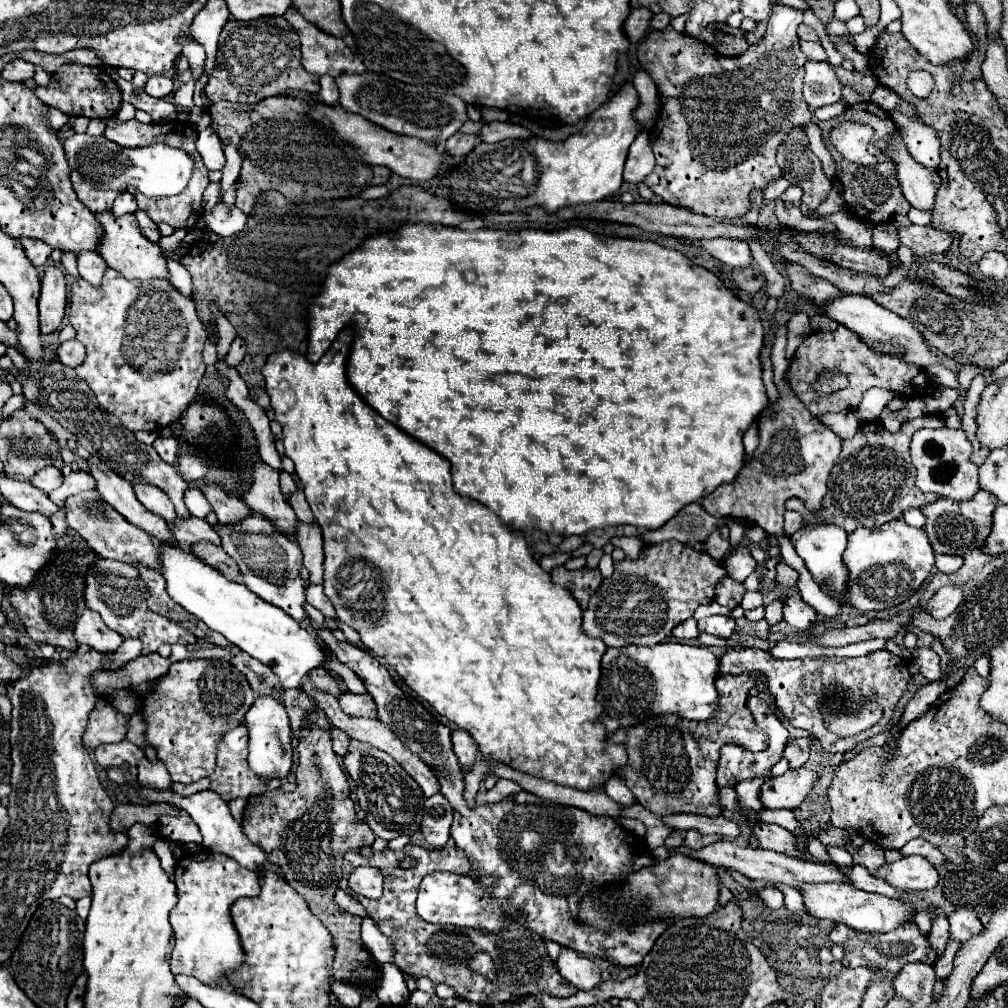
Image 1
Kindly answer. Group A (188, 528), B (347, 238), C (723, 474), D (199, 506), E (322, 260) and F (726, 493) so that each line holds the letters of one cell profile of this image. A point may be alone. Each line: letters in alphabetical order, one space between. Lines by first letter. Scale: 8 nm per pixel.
A
B E
C
D
F

